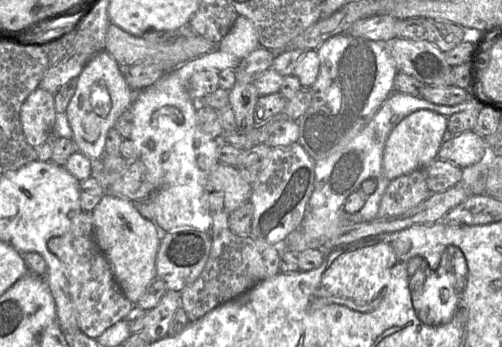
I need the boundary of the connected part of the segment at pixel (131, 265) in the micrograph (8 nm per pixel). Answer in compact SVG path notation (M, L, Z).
M104 195L92 211L94 239L108 259L114 278L125 297L136 305L148 284L157 277L156 256L160 245L155 225L144 218L132 201Z

